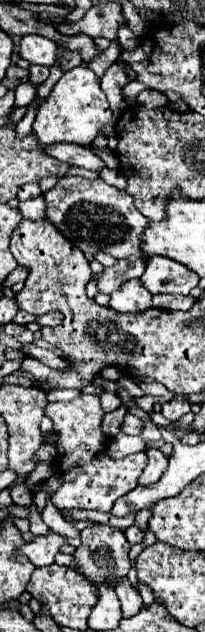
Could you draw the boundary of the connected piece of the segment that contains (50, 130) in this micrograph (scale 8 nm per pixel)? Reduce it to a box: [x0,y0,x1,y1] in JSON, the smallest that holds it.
[32,65,116,145]

